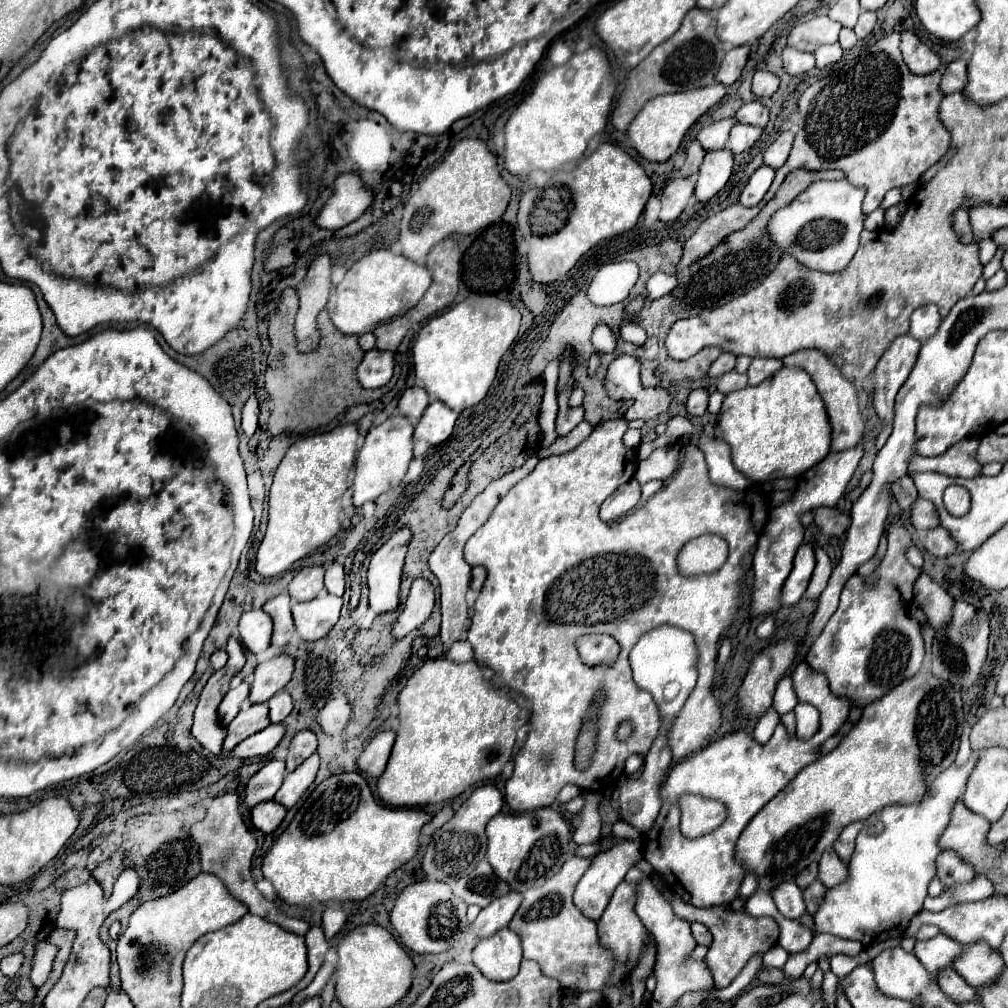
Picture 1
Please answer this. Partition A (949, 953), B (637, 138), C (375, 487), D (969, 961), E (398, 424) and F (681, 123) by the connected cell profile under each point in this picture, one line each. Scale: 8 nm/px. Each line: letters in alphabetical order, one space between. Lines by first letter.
A
B F
C E
D

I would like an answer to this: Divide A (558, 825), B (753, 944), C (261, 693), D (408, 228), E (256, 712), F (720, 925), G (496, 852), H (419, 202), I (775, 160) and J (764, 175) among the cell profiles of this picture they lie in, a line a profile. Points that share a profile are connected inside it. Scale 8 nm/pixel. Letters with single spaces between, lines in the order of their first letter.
A G
B F
C
D H
E
I
J

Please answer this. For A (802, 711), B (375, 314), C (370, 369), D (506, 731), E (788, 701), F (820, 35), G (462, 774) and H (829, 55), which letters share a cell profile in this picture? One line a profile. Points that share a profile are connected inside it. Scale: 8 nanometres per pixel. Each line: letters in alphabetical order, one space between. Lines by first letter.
A
B
C
D G
E
F
H

